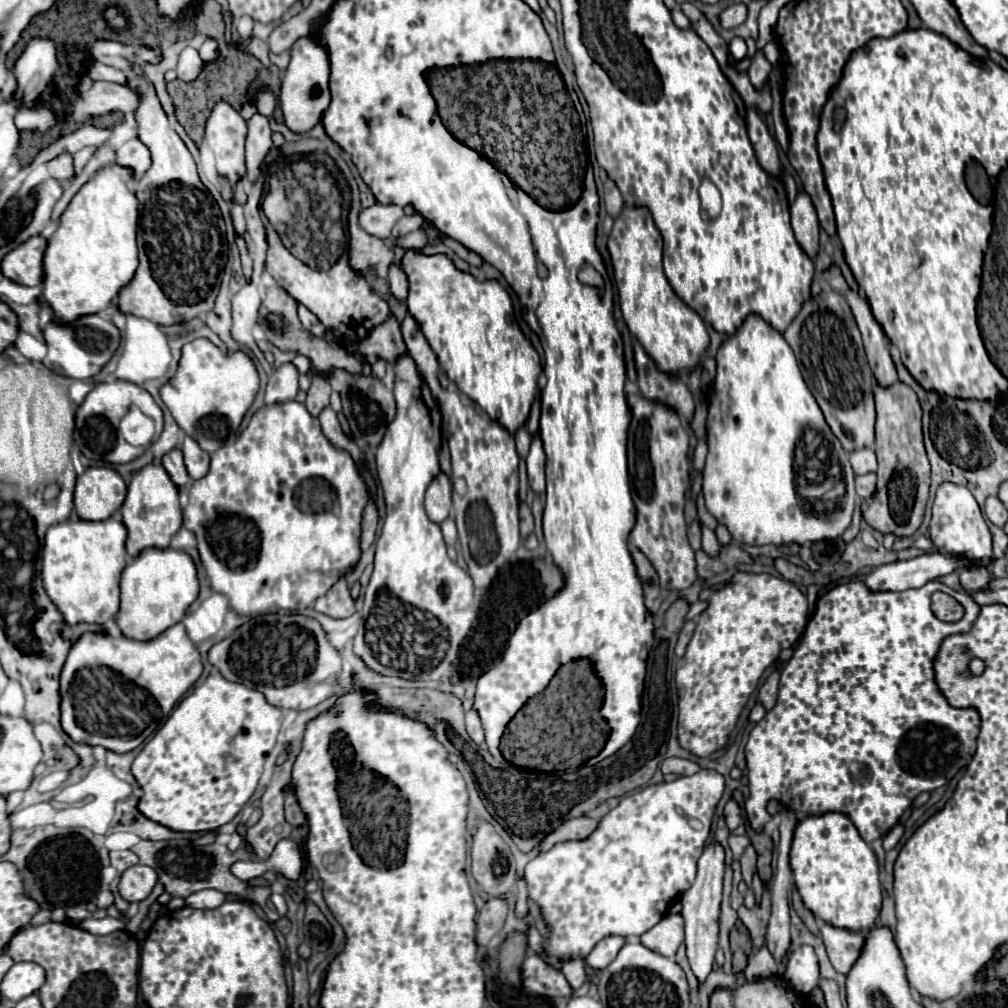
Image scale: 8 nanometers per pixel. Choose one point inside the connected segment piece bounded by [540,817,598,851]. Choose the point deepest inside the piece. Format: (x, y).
(581, 827)

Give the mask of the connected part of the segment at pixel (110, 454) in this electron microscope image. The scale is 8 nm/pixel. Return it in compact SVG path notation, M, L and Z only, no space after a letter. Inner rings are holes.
M116 379L112 383L98 383L94 389L90 389L90 393L84 397L82 405L78 405L78 409L76 409L76 429L86 443L86 449L90 451L90 453L84 453L88 459L116 465L116 463L128 463L146 451L146 447L132 447L120 435L120 419L126 415L126 411L132 405L140 407L142 413L150 415L156 421L156 439L158 439L158 433L162 431L162 409L156 405L152 395L144 387L134 385L130 381Z

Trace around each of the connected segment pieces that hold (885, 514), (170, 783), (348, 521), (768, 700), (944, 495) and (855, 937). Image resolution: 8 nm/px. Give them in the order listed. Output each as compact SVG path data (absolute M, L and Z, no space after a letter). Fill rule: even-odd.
M896 381L890 387L874 383L876 399L876 457L878 487L874 495L862 501L862 517L880 533L912 535L922 523L930 487L930 463L922 437L922 407L912 387Z
M212 671L206 681L196 685L172 711L162 729L144 745L132 765L132 775L144 795L138 809L152 821L172 831L216 831L232 821L236 813L250 801L264 771L264 763L272 753L282 725L282 709L270 705L262 693L242 683L226 681L220 671Z
M284 401L284 403L274 403L274 405L264 405L260 407L254 417L250 419L248 427L240 433L240 437L222 449L218 449L212 455L212 465L206 477L194 481L188 505L184 509L184 527L194 531L198 539L198 551L202 557L202 565L206 569L206 575L212 583L212 589L218 593L224 593L230 599L230 607L238 615L256 615L256 613L277 613L286 611L290 613L300 613L302 609L310 607L318 597L322 597L340 577L350 575L360 559L360 523L362 523L362 513L364 507L368 505L368 487L358 471L356 461L350 457L348 451L338 449L332 445L322 429L316 417L308 413L308 409L298 403L298 401Z
M772 671L766 681L762 683L760 691L758 691L758 701L764 705L766 711L770 711L776 703L776 695L778 695L778 679L780 679L780 673L778 671Z
M942 483L936 491L932 505L932 521L930 521L930 539L938 549L946 549L946 553L962 553L982 565L988 565L992 559L992 535L982 517L980 505L974 495L956 483Z
M820 923L820 933L822 933L824 945L826 945L828 957L832 961L832 967L838 973L848 975L848 971L852 969L852 965L856 963L856 959L862 953L864 935L852 933L846 929L838 929L828 923Z

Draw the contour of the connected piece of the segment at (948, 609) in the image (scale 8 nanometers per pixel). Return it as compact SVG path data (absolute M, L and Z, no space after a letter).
M934 593L932 595L932 611L942 621L958 621L964 613L962 605L954 597L944 595L944 593Z

